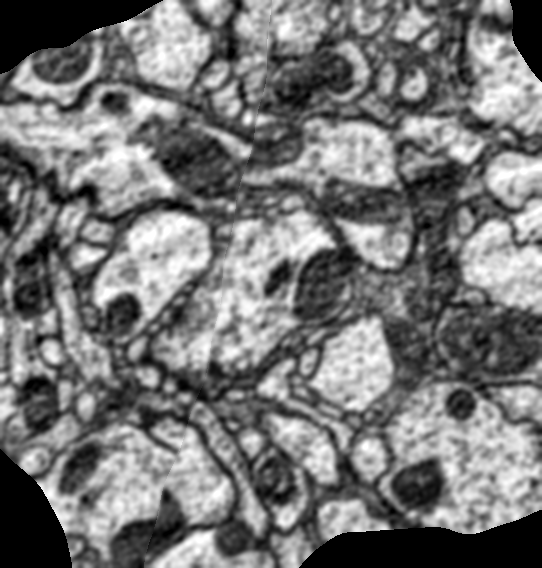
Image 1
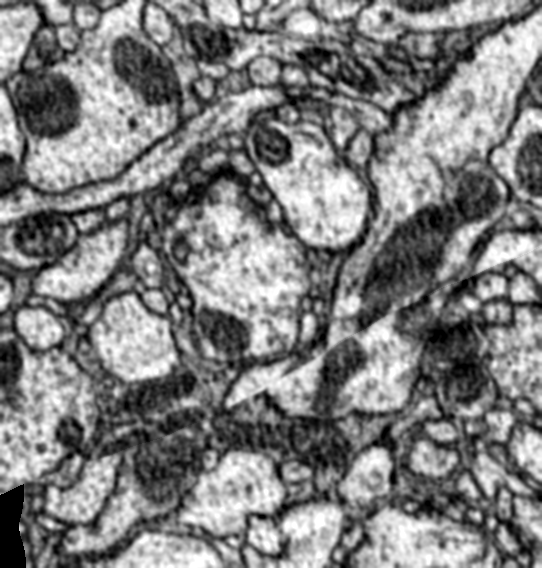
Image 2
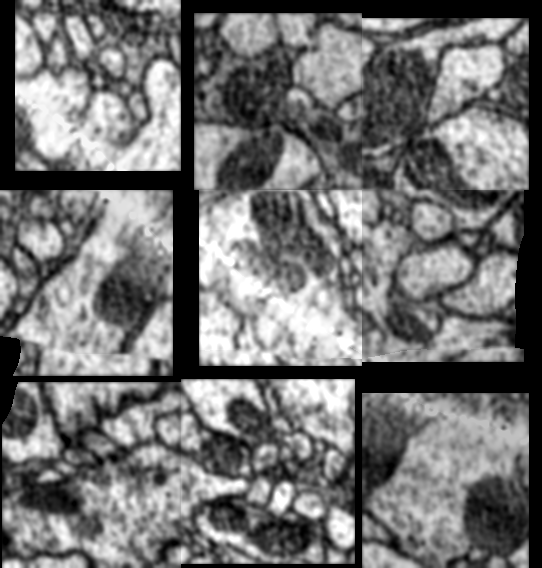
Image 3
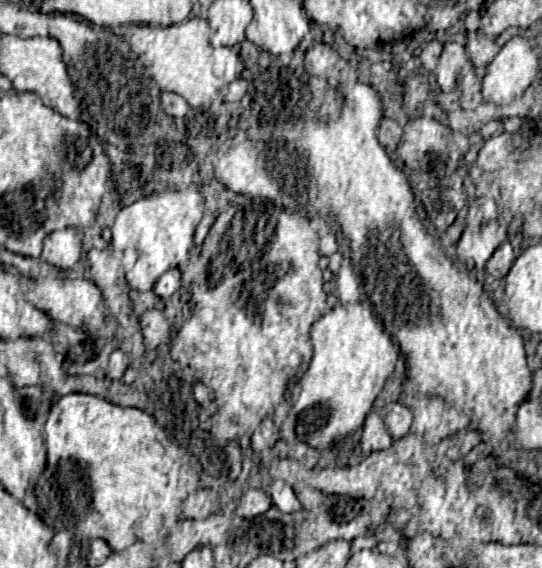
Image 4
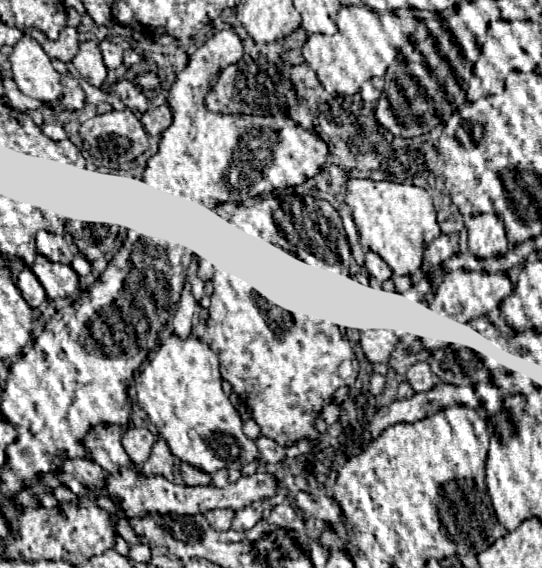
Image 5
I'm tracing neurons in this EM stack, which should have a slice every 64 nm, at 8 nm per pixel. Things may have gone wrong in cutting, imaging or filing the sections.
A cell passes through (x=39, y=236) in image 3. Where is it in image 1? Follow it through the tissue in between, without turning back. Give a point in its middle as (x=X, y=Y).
(x=227, y=102)

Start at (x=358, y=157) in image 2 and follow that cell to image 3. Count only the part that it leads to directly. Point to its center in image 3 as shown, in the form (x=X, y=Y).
(x=170, y=428)

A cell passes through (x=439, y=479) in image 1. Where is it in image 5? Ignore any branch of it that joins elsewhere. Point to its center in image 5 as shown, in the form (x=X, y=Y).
(x=531, y=154)

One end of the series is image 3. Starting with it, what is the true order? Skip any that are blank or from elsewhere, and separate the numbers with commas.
3, 4, 5, 1, 2

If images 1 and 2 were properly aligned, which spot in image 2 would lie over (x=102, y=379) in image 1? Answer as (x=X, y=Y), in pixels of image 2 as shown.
(x=220, y=112)

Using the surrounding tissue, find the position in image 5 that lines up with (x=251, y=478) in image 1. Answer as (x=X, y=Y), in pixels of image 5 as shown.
(x=456, y=386)

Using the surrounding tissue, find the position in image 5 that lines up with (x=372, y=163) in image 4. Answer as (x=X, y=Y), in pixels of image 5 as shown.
(x=174, y=148)

